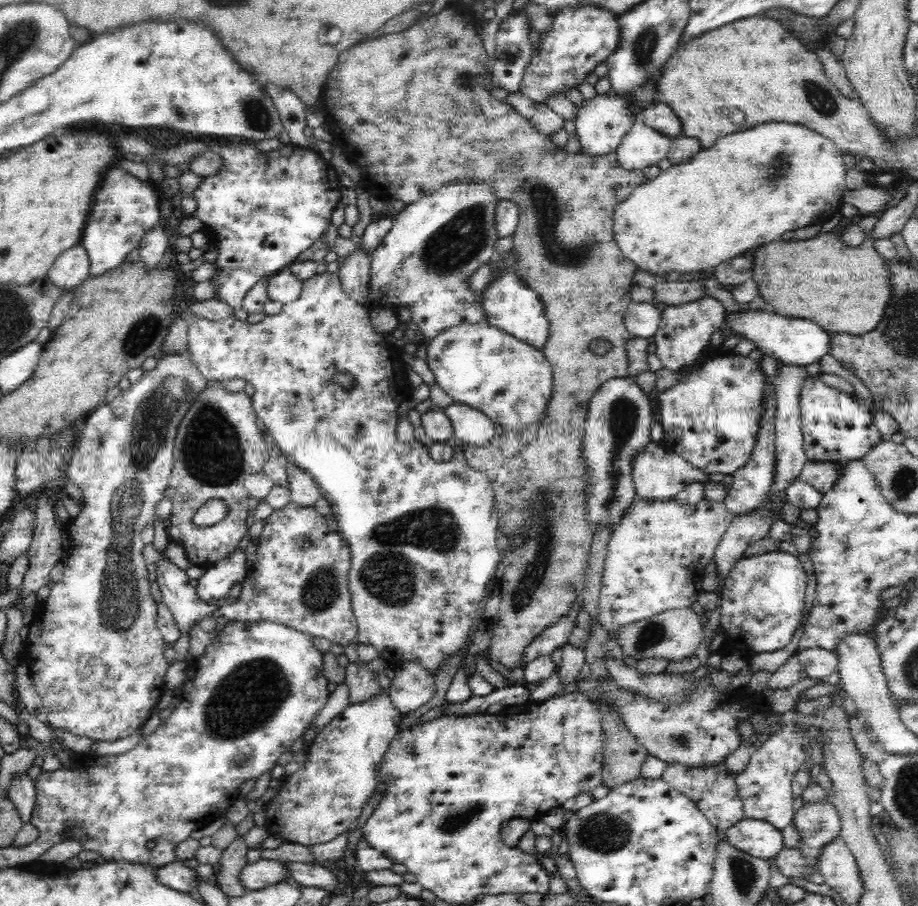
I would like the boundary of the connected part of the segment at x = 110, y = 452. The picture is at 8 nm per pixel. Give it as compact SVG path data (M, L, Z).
M178 350L178 352L165 352L157 356L156 367L148 372L143 372L138 382L133 384L128 390L120 391L109 405L100 404L93 409L90 414L81 422L81 428L78 433L78 442L76 450L72 452L70 464L67 471L67 477L72 487L82 488L82 498L84 499L84 508L70 522L70 528L65 528L65 534L70 534L70 546L72 547L72 558L64 570L62 579L51 584L50 591L45 594L48 599L46 604L39 604L38 618L34 616L33 621L28 625L24 633L26 643L26 664L30 670L30 676L34 681L34 687L45 709L47 710L48 723L53 730L62 728L62 730L76 736L86 737L91 741L114 742L132 736L140 731L143 724L156 713L156 707L161 702L165 687L165 674L168 669L168 662L164 658L164 647L166 641L156 626L156 604L157 601L150 593L150 584L148 581L148 569L146 569L146 560L142 555L145 546L141 539L141 532L146 524L154 521L154 506L160 502L164 490L169 487L173 466L173 450L175 447L175 438L177 428L181 420L186 416L188 409L192 406L196 397L204 392L208 386L208 380L197 370L197 366L189 358L189 350Z

